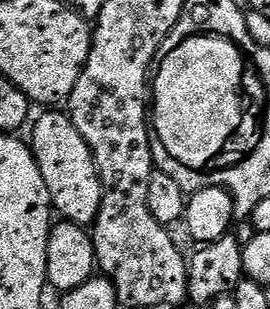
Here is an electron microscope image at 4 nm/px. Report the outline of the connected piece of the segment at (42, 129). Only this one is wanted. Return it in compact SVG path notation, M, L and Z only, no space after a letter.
M43 111L39 118L34 118L30 126L29 144L35 156L37 167L41 171L41 179L45 179L45 187L49 187L52 210L62 220L72 221L74 225L94 226L97 215L101 211L103 184L95 166L89 143L81 139L81 131L73 127L70 117L63 111Z

